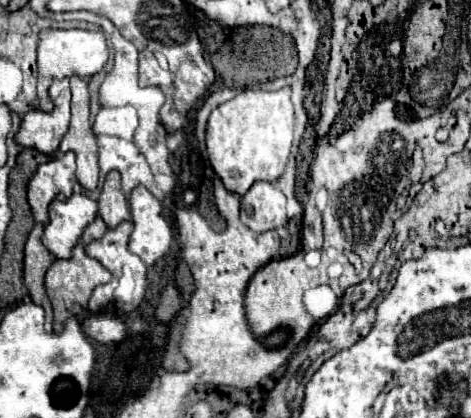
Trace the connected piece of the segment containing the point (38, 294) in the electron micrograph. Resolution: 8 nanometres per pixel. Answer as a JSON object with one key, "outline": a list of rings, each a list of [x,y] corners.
{"outline":[[[37,224],[31,230],[27,246],[25,246],[25,270],[23,270],[25,272],[25,284],[27,284],[29,294],[37,306],[39,306],[39,300],[49,300],[47,292],[45,292],[43,278],[55,260],[53,254],[43,246],[41,234],[43,234],[43,226]]]}

